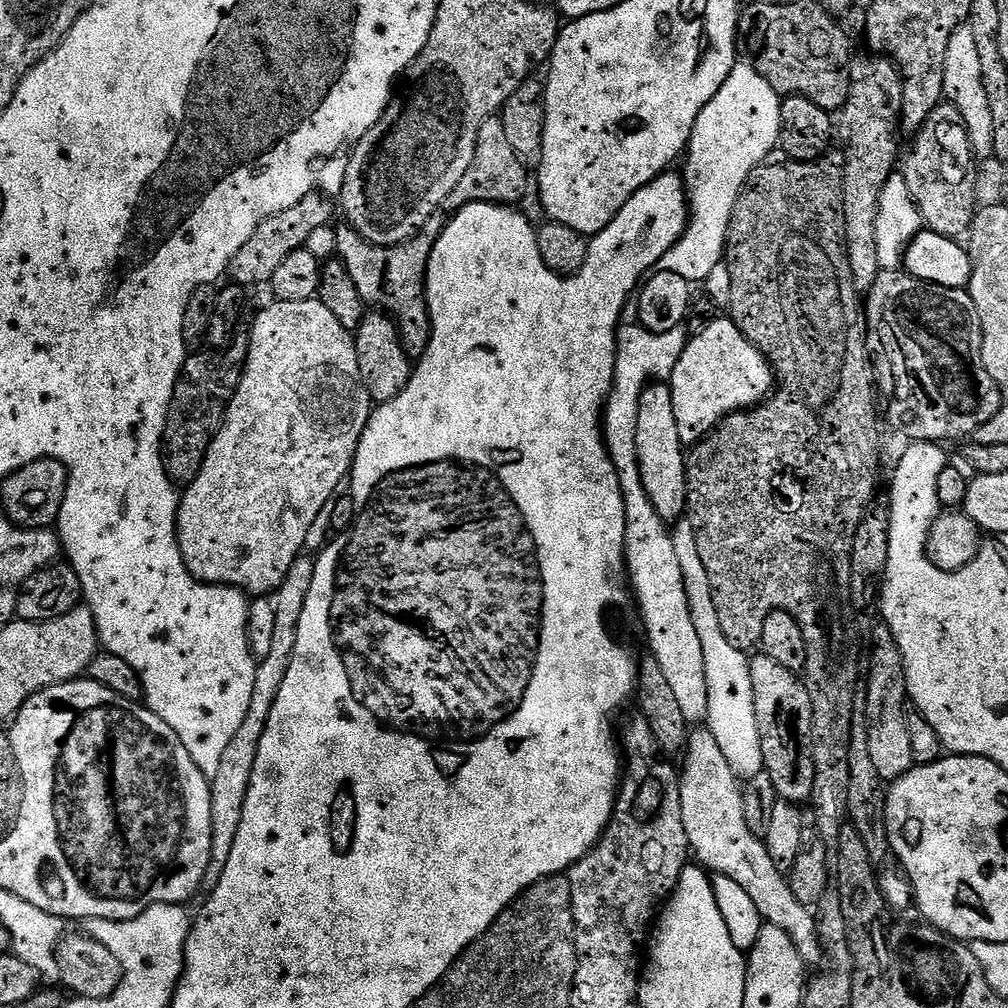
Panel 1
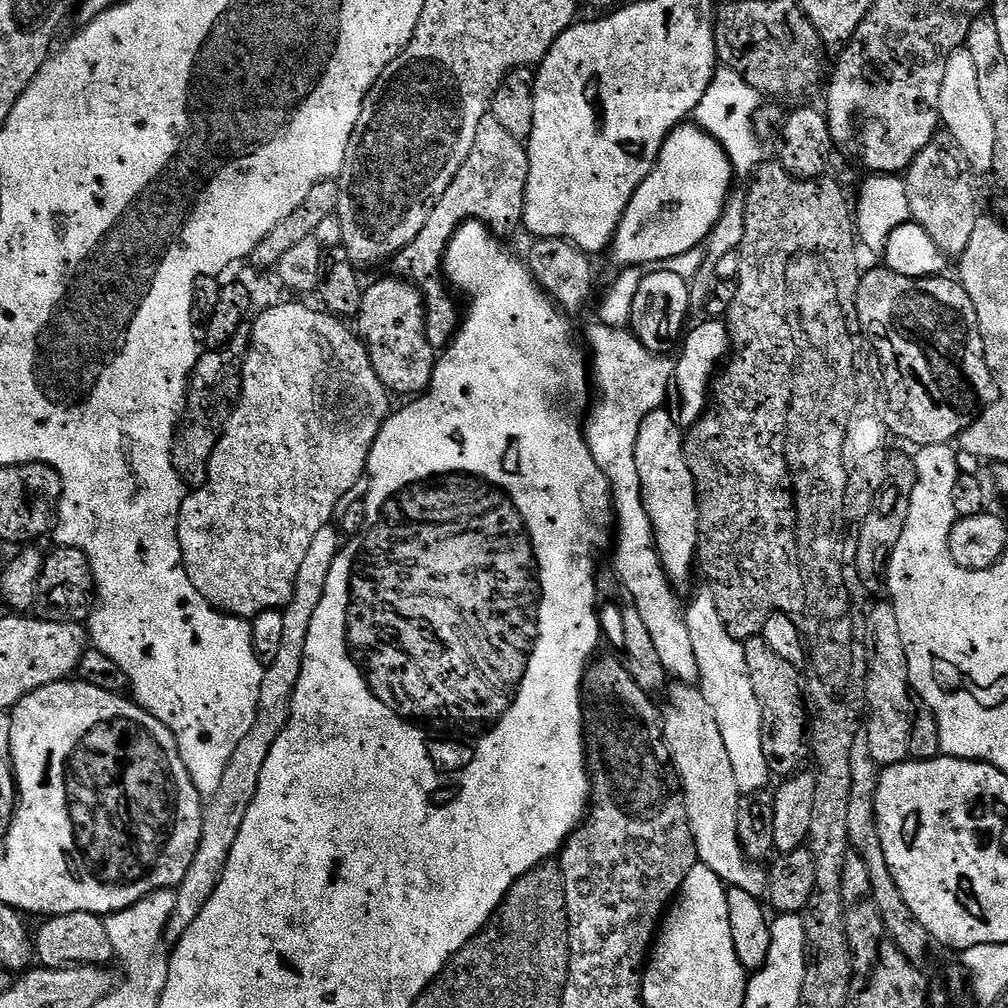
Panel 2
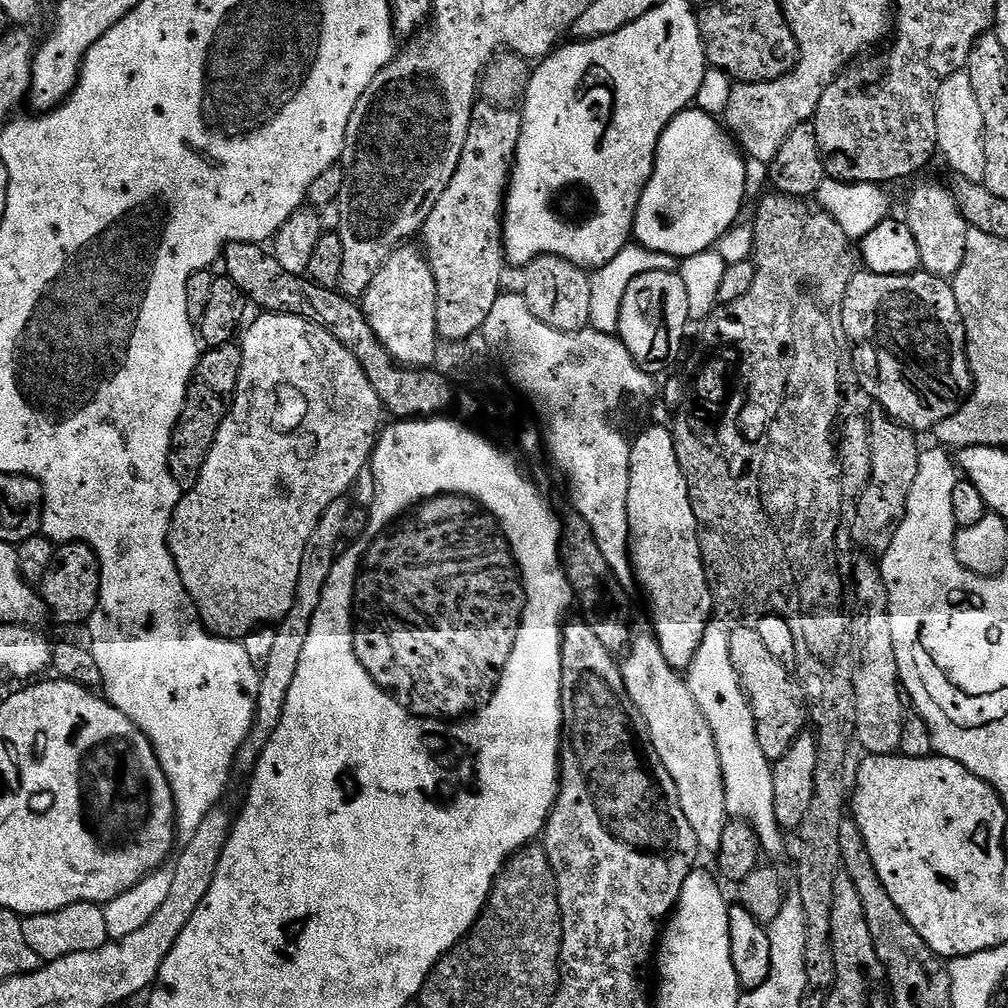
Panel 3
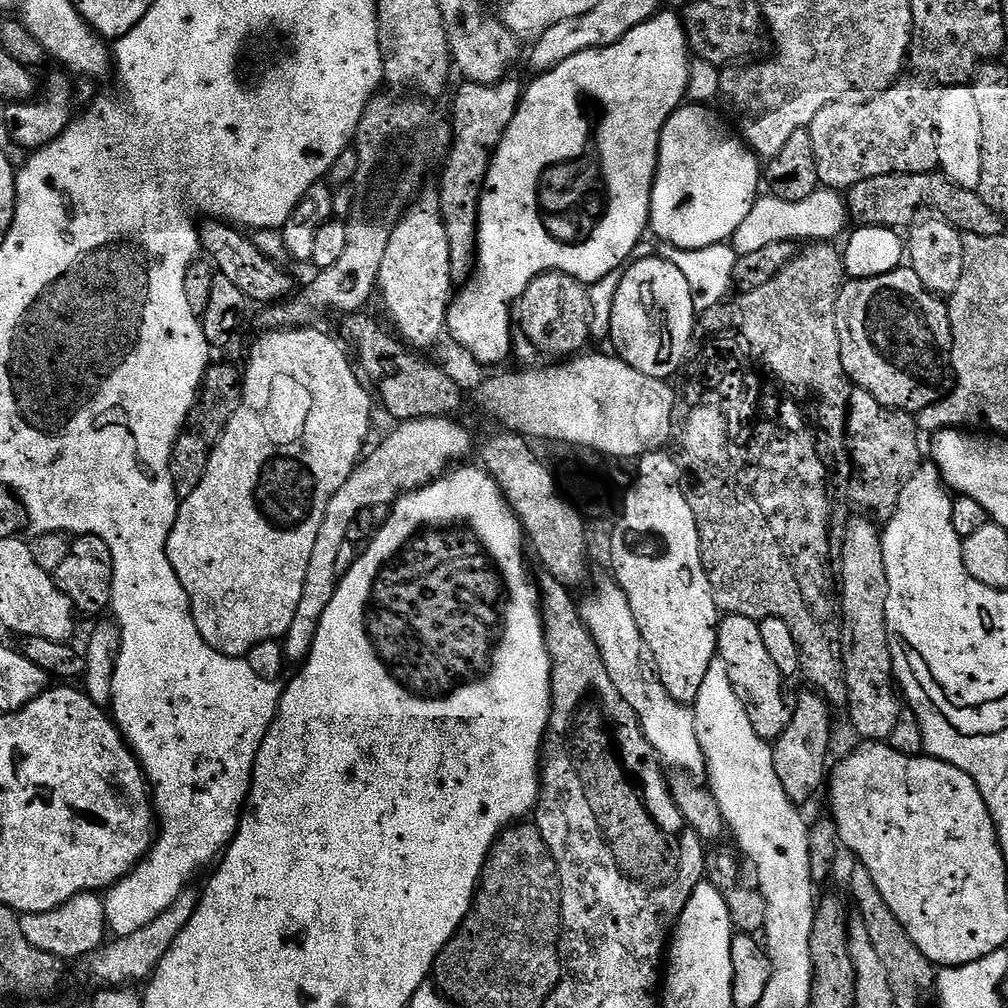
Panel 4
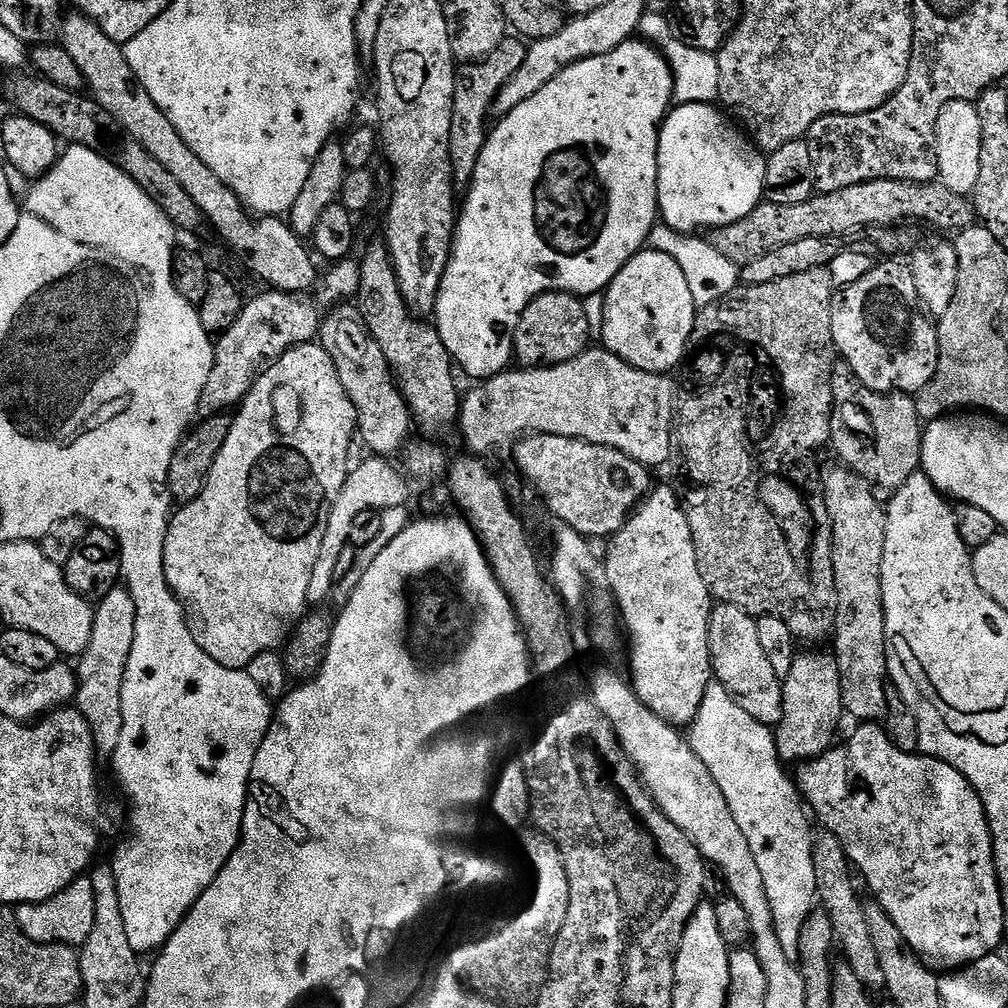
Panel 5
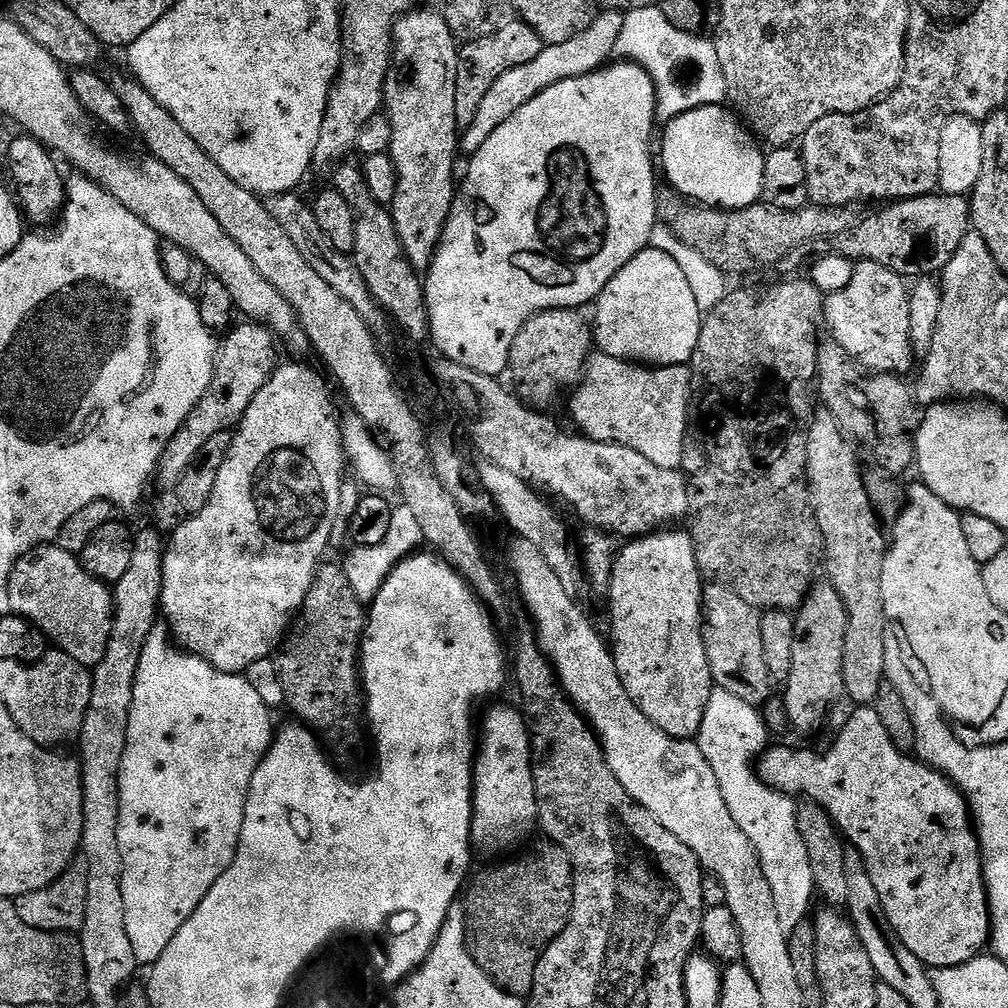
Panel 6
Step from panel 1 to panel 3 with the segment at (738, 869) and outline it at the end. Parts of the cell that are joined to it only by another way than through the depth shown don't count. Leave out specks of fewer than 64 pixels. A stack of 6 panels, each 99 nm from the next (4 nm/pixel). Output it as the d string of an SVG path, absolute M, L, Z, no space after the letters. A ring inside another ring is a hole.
M648 630L631 633L630 647L620 660L620 673L644 731L658 758L662 758L662 766L670 770L674 786L678 786L678 802L694 830L697 845L703 851L705 848L710 854L716 854L722 846L723 830L730 821L726 786L714 734L698 702L694 702L694 694L690 694L687 679L666 662L666 654L662 654L655 635Z

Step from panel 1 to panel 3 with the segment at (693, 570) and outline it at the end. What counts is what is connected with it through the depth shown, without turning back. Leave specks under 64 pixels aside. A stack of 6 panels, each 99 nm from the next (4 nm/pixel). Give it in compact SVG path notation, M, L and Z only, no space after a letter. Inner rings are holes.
M718 624L708 626L702 646L698 646L698 654L694 654L694 662L686 670L686 679L690 694L694 694L694 702L698 702L718 746L729 817L751 824L767 855L768 852L772 856L782 855L785 833L774 816L773 761L768 760L766 754L762 754L762 746L758 746L752 707L734 670L734 662L730 662L730 635Z

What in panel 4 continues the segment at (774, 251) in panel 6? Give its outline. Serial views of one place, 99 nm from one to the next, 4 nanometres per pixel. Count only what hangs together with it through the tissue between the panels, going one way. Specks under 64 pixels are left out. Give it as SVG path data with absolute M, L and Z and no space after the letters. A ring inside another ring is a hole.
M939 170L922 174L890 174L882 178L866 178L847 189L846 207L849 217L865 228L904 230L921 215L919 212L923 208L933 208L936 211L933 213L939 219L948 220L962 234L978 234L982 238L990 238L1003 236L1006 232L1005 220L994 210L990 210L990 206L982 202L977 192L950 182L950 178L946 178Z

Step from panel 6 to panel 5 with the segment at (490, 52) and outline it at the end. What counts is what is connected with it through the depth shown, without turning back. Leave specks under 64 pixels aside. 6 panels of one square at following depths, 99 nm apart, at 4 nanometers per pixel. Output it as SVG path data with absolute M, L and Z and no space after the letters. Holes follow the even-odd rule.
M505 38L485 60L465 63L457 71L454 86L454 114L450 130L452 179L456 181L457 185L471 184L472 175L478 166L478 158L482 154L482 146L488 141L488 112L490 116L502 86L506 86L506 82L510 82L510 78L518 74L522 62L526 62L528 44L523 39L515 39Z

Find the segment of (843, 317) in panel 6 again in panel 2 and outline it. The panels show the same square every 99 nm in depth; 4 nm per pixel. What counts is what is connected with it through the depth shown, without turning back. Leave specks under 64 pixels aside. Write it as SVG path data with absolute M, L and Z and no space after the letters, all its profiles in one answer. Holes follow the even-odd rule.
M887 266L879 267L873 272L865 271L860 277L855 323L861 333L864 331L868 335L880 359L888 431L893 437L920 448L952 444L980 415L982 405L989 399L988 391L991 393L994 388L992 371L984 361L984 343L980 337L974 302L970 302L970 294L966 294L959 279L947 280L944 274L910 278L894 274Z

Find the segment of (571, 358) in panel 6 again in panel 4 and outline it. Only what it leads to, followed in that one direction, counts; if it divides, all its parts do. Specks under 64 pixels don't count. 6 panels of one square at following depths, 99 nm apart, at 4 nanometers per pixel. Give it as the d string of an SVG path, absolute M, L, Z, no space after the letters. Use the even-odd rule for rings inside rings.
M543 272L521 294L518 301L518 328L536 348L556 358L579 353L592 332L592 296L580 280L561 272ZM520 308L520 312L519 312ZM572 352L572 353L571 353Z

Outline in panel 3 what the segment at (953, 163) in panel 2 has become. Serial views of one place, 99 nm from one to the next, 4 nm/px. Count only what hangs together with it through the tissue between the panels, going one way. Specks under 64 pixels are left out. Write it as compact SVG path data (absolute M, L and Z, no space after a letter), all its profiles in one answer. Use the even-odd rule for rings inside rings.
M928 180L920 184L908 196L908 216L906 223L914 242L918 242L920 268L932 276L955 278L962 270L962 258L966 258L966 234L968 223L961 214L958 202L952 196L951 187Z

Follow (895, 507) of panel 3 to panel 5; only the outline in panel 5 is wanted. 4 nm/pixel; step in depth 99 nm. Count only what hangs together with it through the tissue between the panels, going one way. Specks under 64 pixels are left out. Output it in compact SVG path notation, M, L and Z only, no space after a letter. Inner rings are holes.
M843 362L832 366L832 448L841 465L850 468L861 476L872 487L872 493L882 502L891 500L898 490L902 490L906 478L921 471L920 451L922 450L922 421L916 401L911 395L903 392L875 392L867 388L856 377L854 370Z

